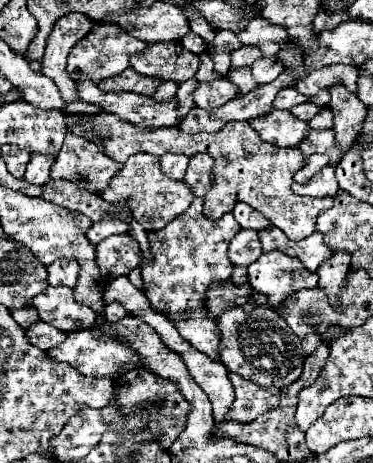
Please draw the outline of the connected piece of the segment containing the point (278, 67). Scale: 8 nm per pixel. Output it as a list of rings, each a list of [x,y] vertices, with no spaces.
[[[260,58],[258,62],[252,64],[252,78],[258,84],[268,84],[276,80],[282,72],[284,72],[284,66],[276,58]]]

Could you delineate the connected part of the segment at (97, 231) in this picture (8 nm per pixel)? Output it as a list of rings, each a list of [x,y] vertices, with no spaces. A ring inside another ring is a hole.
[[[104,218],[100,222],[94,222],[86,234],[86,238],[92,242],[92,244],[98,244],[100,240],[112,236],[112,234],[122,234],[122,232],[128,232],[128,224],[118,220],[118,218]]]

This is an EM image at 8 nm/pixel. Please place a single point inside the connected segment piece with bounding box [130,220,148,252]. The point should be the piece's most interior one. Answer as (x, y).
(136, 230)

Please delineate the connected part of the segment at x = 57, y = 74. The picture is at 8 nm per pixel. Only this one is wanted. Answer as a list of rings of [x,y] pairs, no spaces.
[[[70,12],[58,18],[52,26],[52,32],[46,40],[46,52],[42,58],[42,74],[52,78],[60,90],[60,98],[64,102],[78,102],[78,88],[76,82],[66,72],[66,56],[70,48],[84,38],[92,30],[94,22],[84,14]]]

